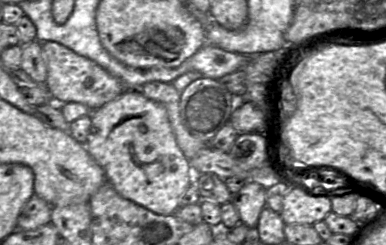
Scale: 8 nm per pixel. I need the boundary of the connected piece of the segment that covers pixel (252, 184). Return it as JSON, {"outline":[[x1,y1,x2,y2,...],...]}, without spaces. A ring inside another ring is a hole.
{"outline":[[250,180,233,195,232,202,241,223,250,228,256,228,260,213,266,206,266,189,261,183]]}

